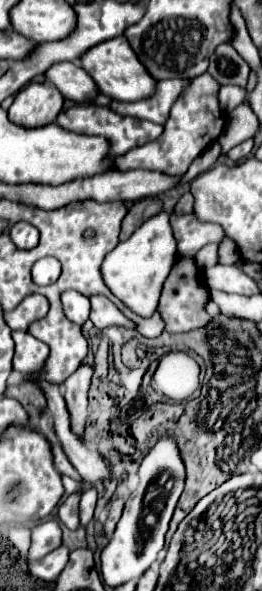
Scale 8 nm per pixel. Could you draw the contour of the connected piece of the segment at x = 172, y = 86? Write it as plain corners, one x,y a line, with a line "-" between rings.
159,80
155,84
153,96
149,96
145,100
129,102
129,104
121,104
121,102
113,100
109,104
109,108
121,116
133,116
133,118
141,118
141,120
151,120
155,124
165,124
165,120
169,116
169,108
173,106
173,100
177,100
177,96
185,88
185,84
187,84
187,80

